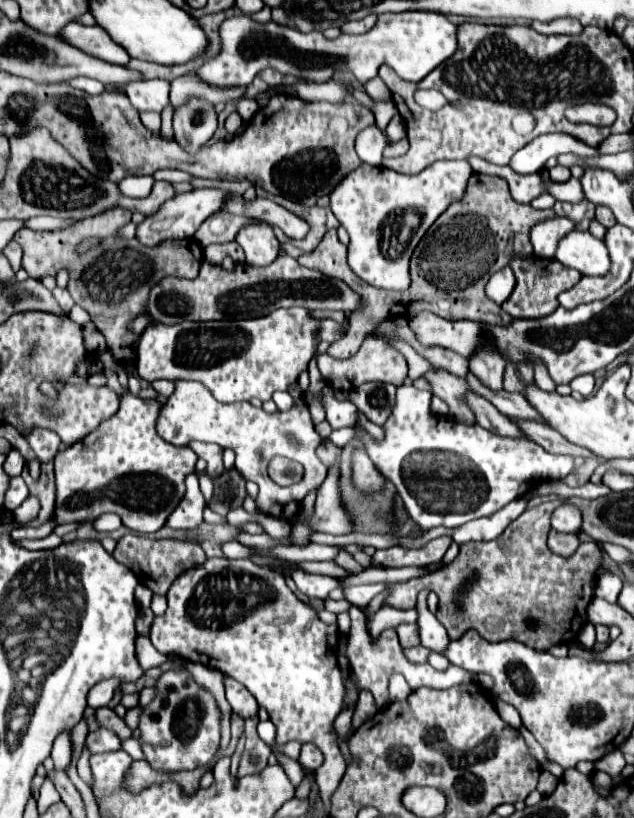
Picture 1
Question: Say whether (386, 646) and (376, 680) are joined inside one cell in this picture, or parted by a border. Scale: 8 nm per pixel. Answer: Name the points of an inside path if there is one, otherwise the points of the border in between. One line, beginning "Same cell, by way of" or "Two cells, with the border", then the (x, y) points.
Same cell, by way of (377, 662)

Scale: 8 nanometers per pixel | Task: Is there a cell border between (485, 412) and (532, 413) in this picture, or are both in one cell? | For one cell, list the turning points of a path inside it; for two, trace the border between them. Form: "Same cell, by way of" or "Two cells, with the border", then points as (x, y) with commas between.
Two cells, with the border (473, 391), (480, 396), (486, 397), (502, 414), (508, 415), (513, 419)

